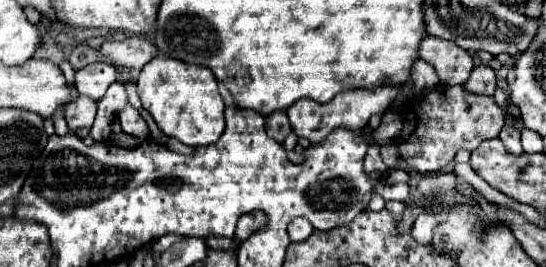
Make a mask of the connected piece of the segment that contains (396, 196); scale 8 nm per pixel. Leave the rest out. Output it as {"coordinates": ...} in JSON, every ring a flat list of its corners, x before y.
{"coordinates":[[379,180,379,182,377,182,377,192,379,192,385,200,399,200,399,202,407,202,407,198,409,198,409,186,407,186,407,184,385,186,385,184,381,184,381,180]]}

